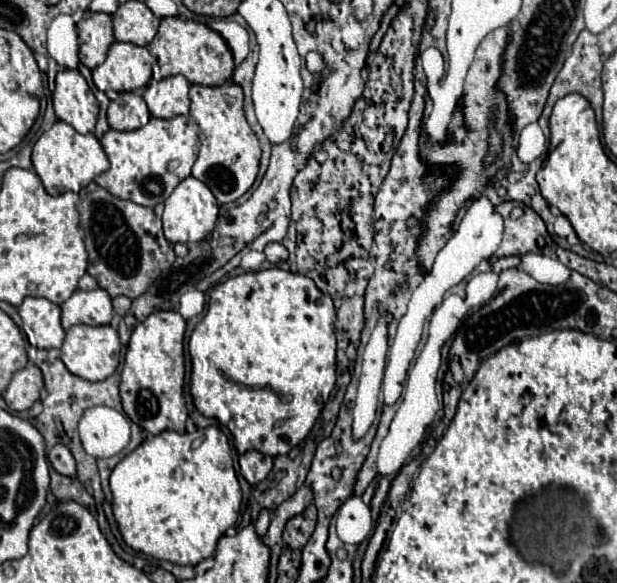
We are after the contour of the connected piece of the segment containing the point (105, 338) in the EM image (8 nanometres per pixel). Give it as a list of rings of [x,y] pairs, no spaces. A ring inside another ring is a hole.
[[[72,326],[66,332],[66,340],[60,348],[62,352],[62,362],[66,364],[66,368],[84,378],[84,380],[106,380],[108,376],[114,374],[114,370],[118,368],[120,362],[120,340],[118,340],[118,332],[112,326]]]

